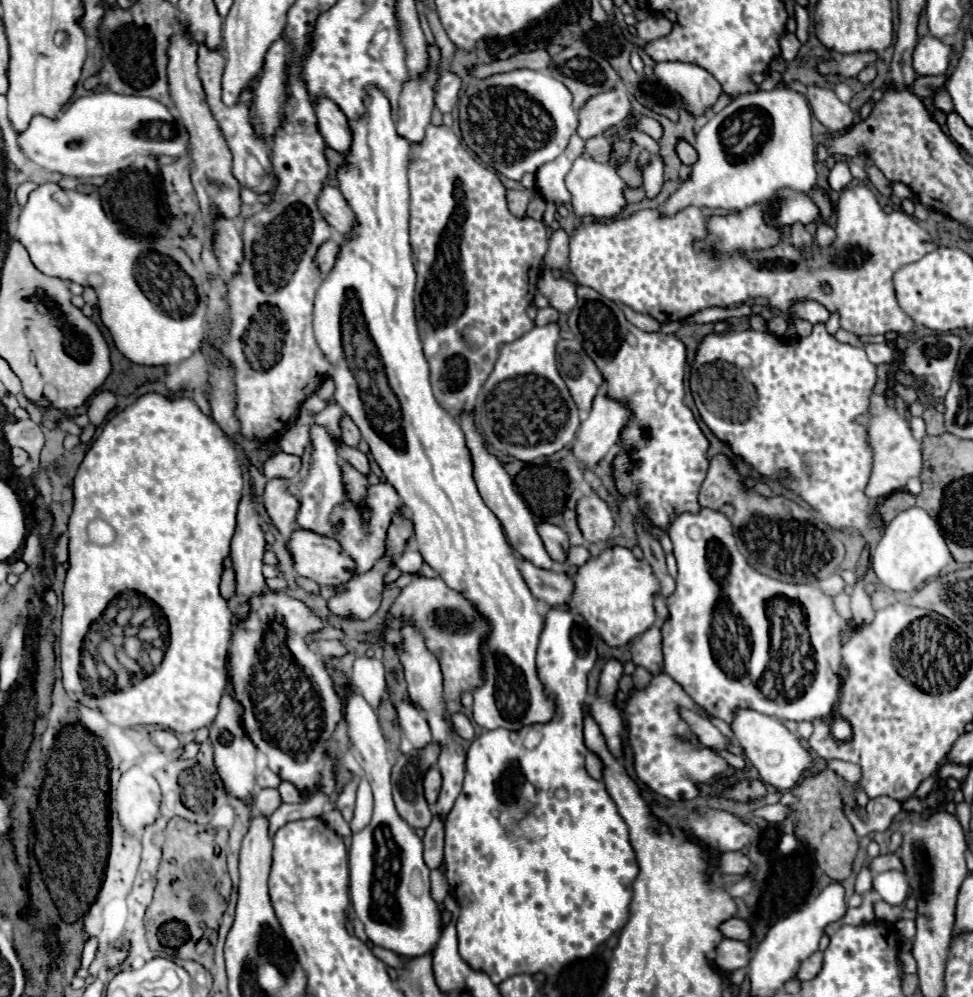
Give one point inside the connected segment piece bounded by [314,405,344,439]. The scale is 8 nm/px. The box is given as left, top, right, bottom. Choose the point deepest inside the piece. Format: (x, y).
(330, 418)

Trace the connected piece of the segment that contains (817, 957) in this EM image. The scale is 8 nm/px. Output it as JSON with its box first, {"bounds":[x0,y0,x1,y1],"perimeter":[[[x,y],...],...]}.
{"bounds":[796,951,822,981],"perimeter":[[[816,951],[816,953],[812,953],[804,963],[800,963],[800,971],[796,973],[796,979],[798,979],[798,981],[814,979],[820,969],[822,969],[822,953]]]}

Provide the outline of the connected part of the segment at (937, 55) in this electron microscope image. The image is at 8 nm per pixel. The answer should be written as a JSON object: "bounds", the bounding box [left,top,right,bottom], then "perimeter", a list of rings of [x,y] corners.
{"bounds":[912,35,952,75],"perimeter":[[[926,35],[918,41],[914,55],[912,55],[912,65],[916,75],[942,75],[948,69],[952,49],[944,45],[940,39]]]}

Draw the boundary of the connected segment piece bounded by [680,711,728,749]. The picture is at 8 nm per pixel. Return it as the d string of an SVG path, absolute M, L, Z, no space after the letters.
M680 711L680 717L692 727L692 733L698 737L698 741L706 747L714 749L726 749L726 737L702 715L696 715L696 711Z

